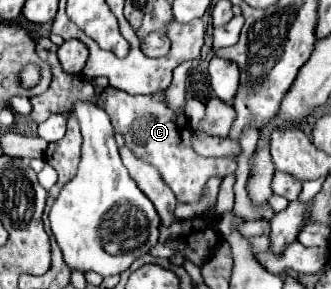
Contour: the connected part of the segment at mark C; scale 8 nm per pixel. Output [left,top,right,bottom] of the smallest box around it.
[97,88,237,196]

